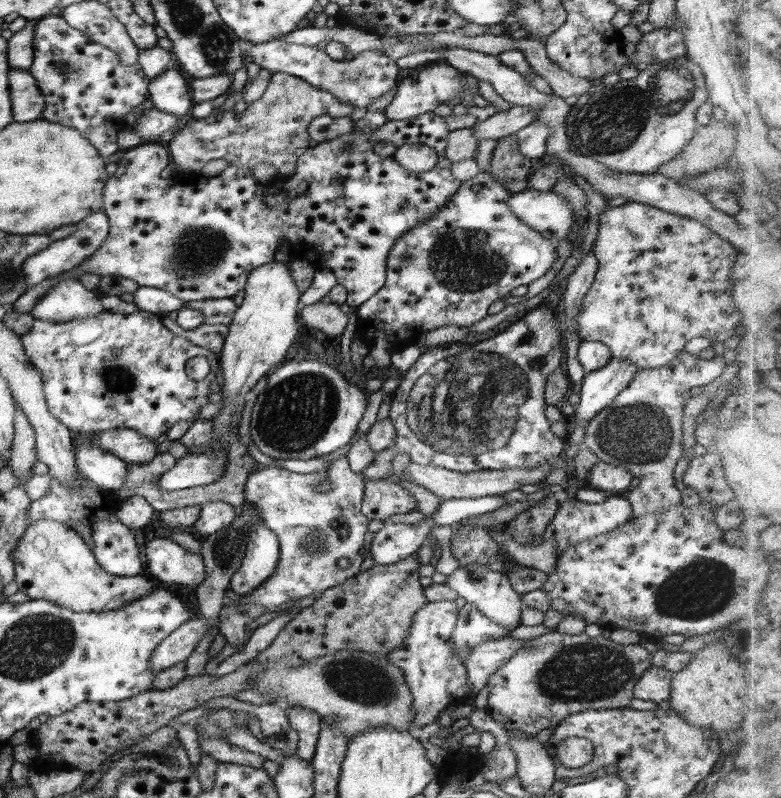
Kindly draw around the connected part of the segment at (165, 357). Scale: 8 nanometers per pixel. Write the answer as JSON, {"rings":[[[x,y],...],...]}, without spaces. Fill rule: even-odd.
{"rings":[[[142,310],[127,315],[102,311],[94,316],[60,322],[35,318],[30,331],[20,335],[20,340],[24,354],[40,372],[50,414],[71,431],[97,433],[132,429],[150,439],[166,434],[180,420],[198,420],[200,408],[216,399],[219,354],[192,344],[184,336],[173,334],[162,321],[162,316]],[[194,356],[204,356],[209,360],[207,379],[194,380],[186,374],[186,362]]]}

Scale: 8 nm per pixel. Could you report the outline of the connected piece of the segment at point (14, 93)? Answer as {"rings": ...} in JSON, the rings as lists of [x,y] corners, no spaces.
{"rings":[[[10,66],[8,68],[8,87],[10,87],[14,122],[32,122],[32,120],[42,119],[46,101],[29,71],[16,70]]]}

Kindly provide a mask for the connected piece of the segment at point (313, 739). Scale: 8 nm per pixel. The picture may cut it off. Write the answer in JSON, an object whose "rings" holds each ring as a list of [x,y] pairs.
{"rings":[[[292,706],[292,708],[286,708],[286,717],[288,717],[290,726],[297,730],[299,736],[295,754],[303,762],[311,762],[318,743],[321,726],[320,714],[310,708]]]}

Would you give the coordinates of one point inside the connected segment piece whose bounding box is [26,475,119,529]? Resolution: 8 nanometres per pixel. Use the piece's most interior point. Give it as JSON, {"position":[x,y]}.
{"position":[66,504]}

